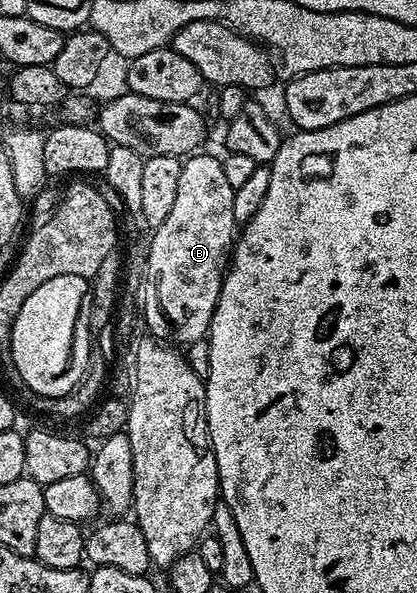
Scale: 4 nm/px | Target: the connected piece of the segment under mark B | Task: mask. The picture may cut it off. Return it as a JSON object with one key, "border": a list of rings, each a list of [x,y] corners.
{"border":[[[191,154],[183,162],[180,181],[176,184],[176,201],[168,212],[168,217],[164,217],[160,226],[153,228],[151,235],[154,236],[149,236],[146,249],[146,274],[140,292],[140,315],[144,320],[144,327],[150,330],[147,332],[153,338],[169,341],[174,345],[189,345],[209,336],[222,279],[226,276],[226,268],[236,242],[236,224],[232,213],[235,188],[228,185],[224,178],[221,158],[217,154],[202,154]]]}

